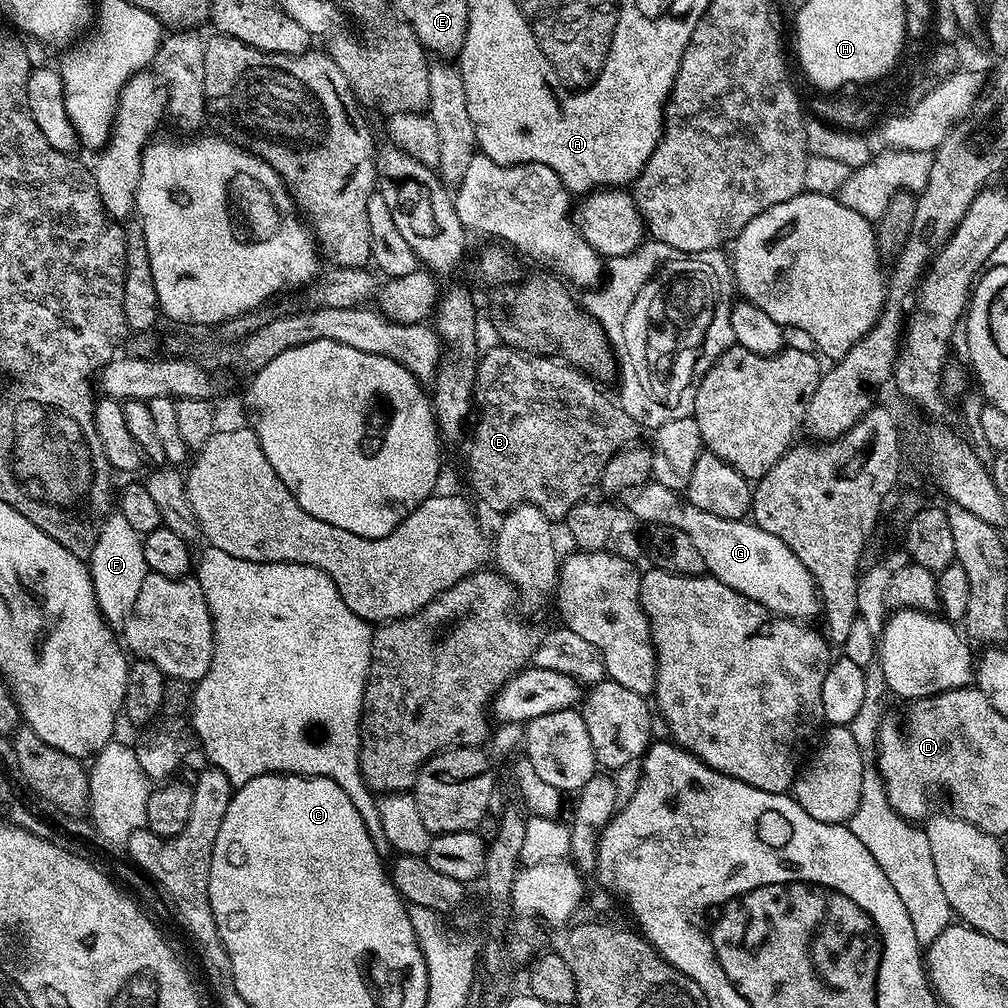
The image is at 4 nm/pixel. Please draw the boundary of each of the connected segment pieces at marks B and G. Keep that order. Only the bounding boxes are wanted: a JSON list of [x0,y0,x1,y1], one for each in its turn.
[[463,346,642,522],[622,482,822,622]]

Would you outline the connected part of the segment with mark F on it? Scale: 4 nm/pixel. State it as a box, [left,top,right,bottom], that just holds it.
[88,510,149,626]

